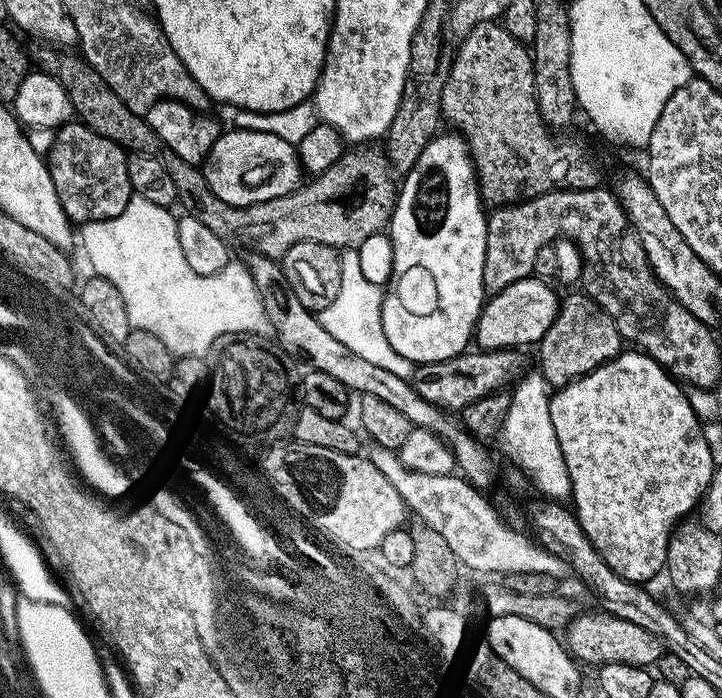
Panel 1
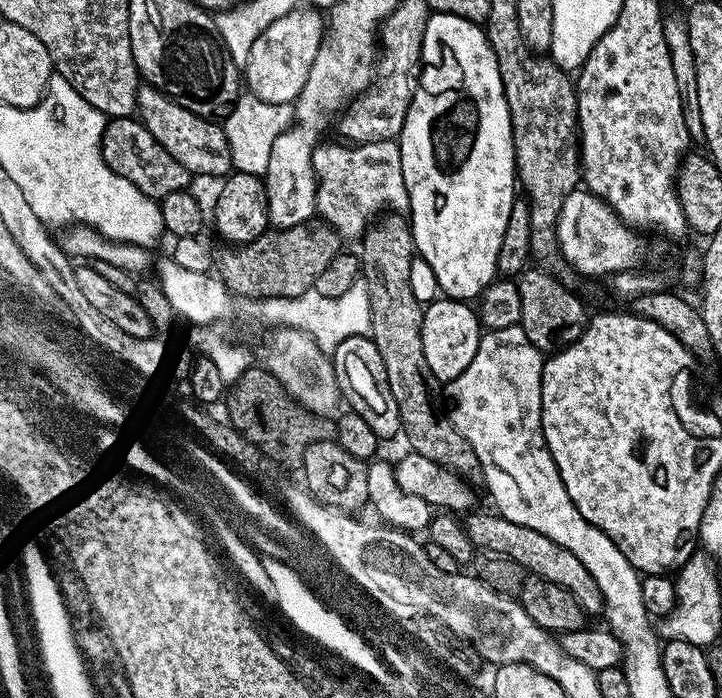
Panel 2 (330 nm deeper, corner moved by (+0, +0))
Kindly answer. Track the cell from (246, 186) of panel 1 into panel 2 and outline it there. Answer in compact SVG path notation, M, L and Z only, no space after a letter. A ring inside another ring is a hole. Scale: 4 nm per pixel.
M141 83L136 89L136 112L146 130L150 130L150 134L154 134L154 138L158 138L158 142L162 142L162 146L166 146L171 156L182 162L188 172L197 177L223 177L233 167L226 134L215 119L199 116L178 106L178 102L171 100L164 92L159 92L145 83Z

